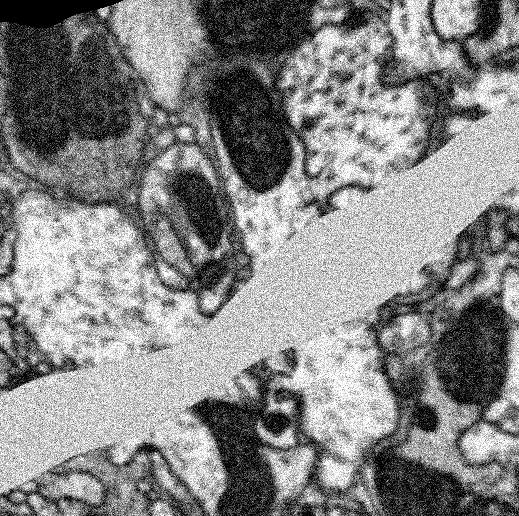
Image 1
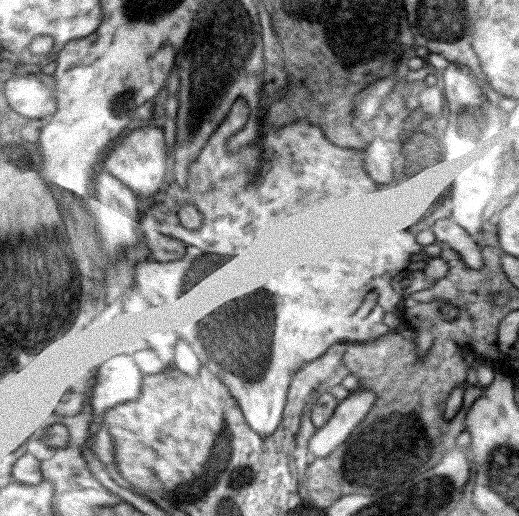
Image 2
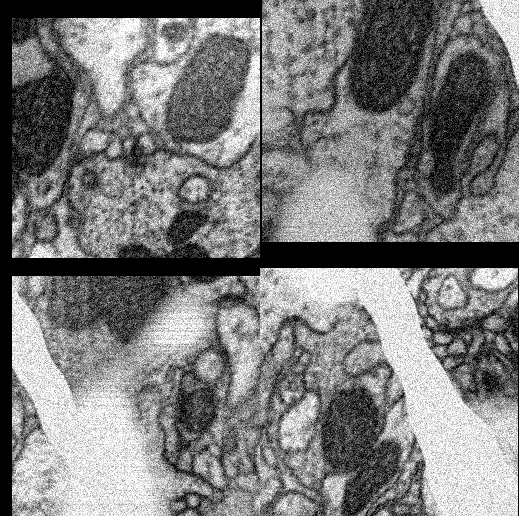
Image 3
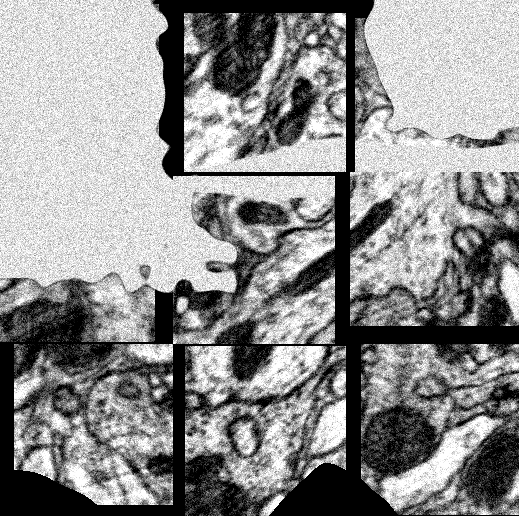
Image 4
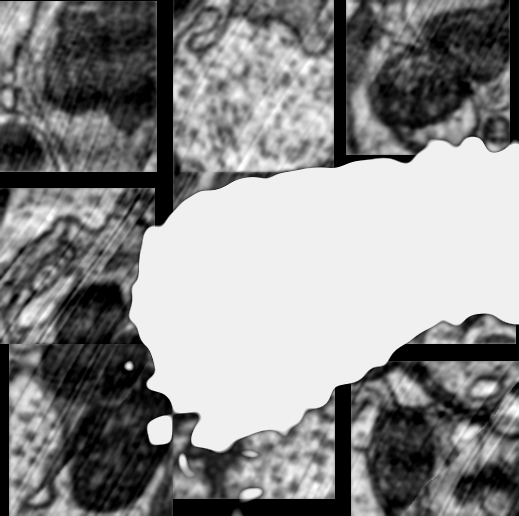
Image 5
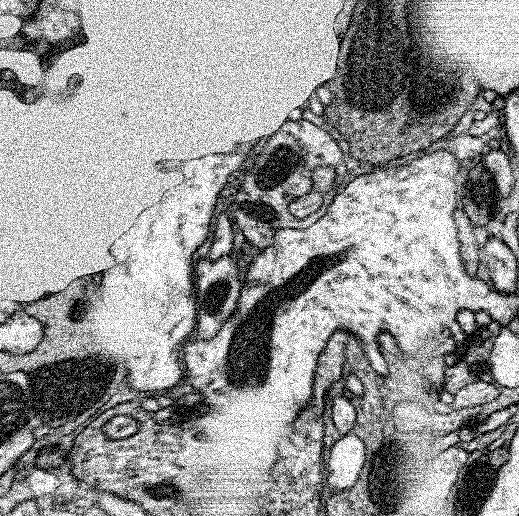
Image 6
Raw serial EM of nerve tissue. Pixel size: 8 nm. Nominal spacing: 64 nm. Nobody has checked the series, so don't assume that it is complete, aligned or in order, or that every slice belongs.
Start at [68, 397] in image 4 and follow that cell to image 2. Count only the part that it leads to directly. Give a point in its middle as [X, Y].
[56, 438]

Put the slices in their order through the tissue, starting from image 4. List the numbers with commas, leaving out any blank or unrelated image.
4, 6, 1, 3, 5, 2

